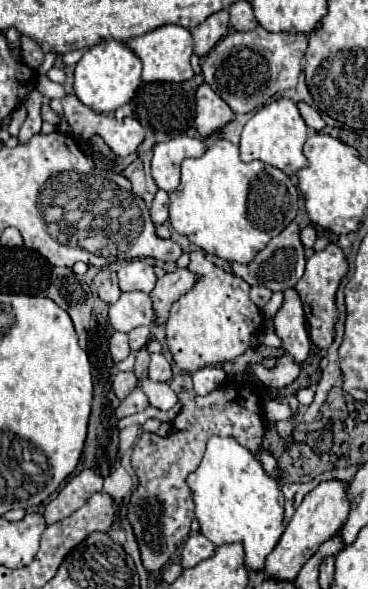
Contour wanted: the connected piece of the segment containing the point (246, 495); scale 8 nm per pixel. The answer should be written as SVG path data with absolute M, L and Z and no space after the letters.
M213 435L207 441L199 467L187 477L187 485L193 491L195 519L201 525L201 533L215 547L241 541L245 547L245 565L261 571L265 557L273 551L283 535L285 503L279 483L265 473L261 461L235 437Z

